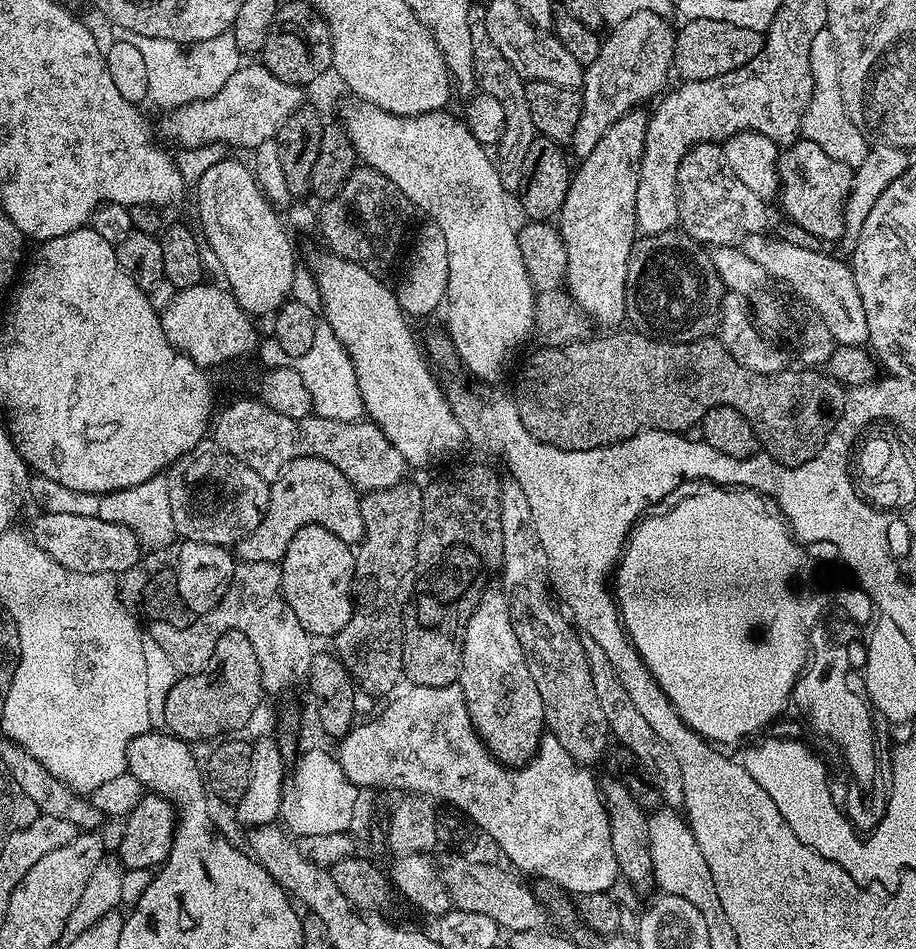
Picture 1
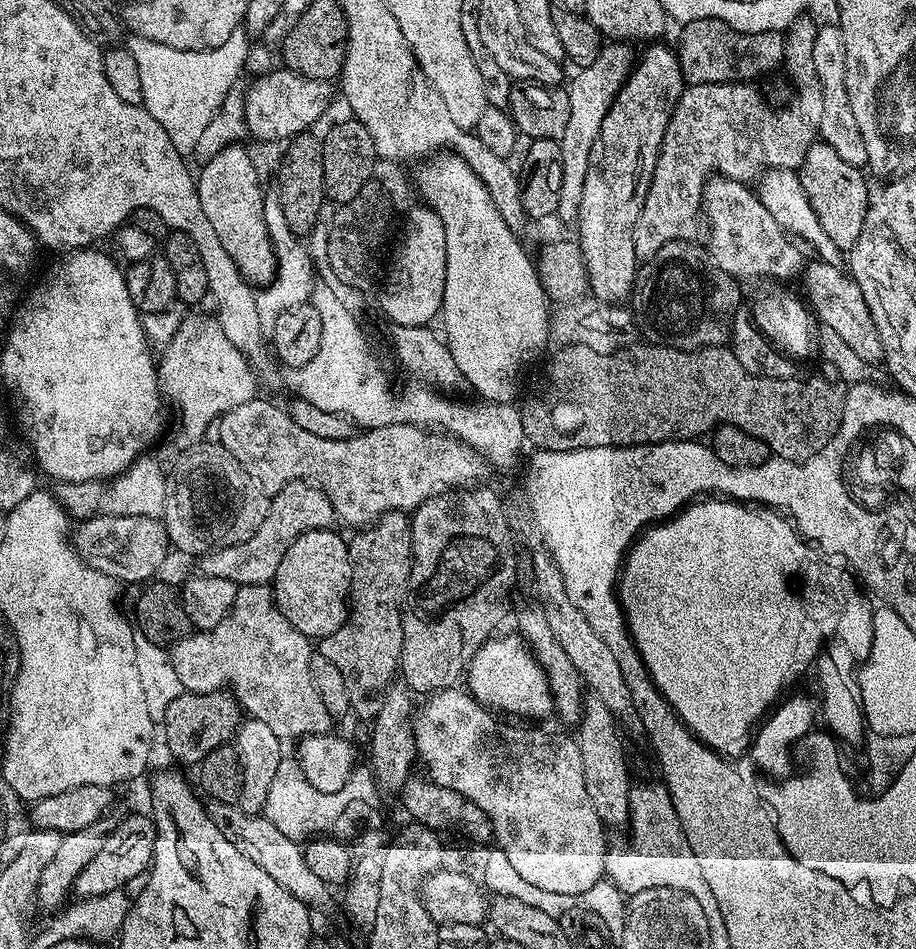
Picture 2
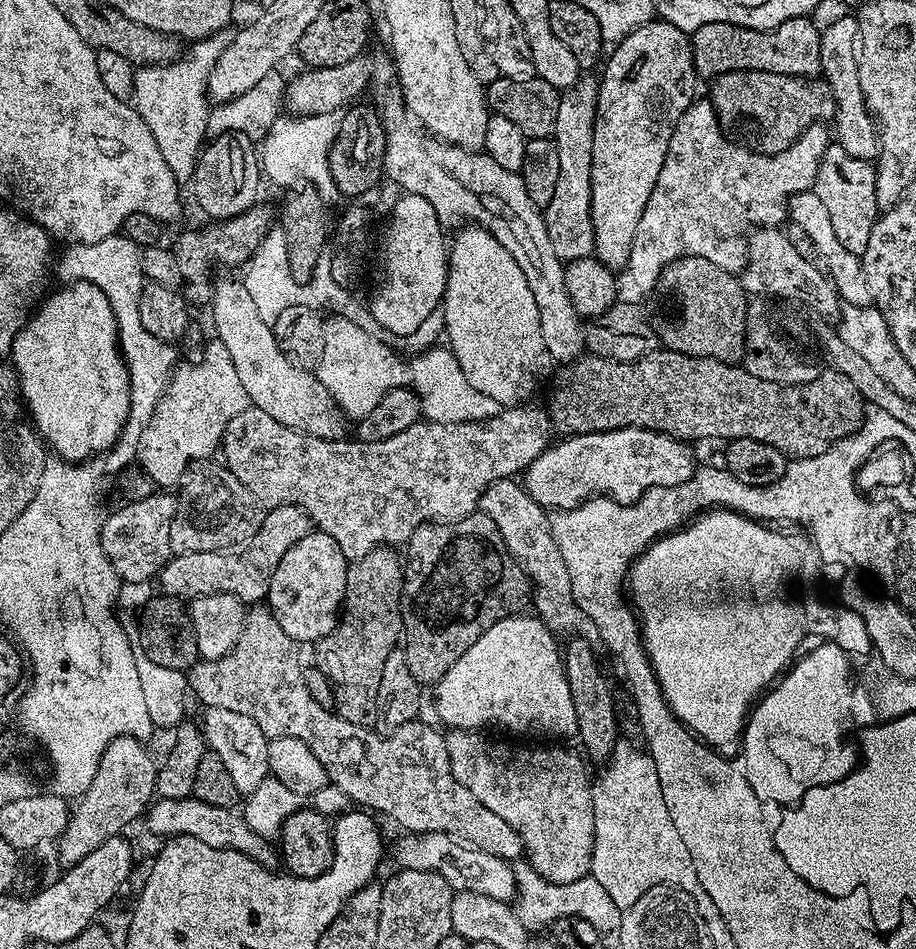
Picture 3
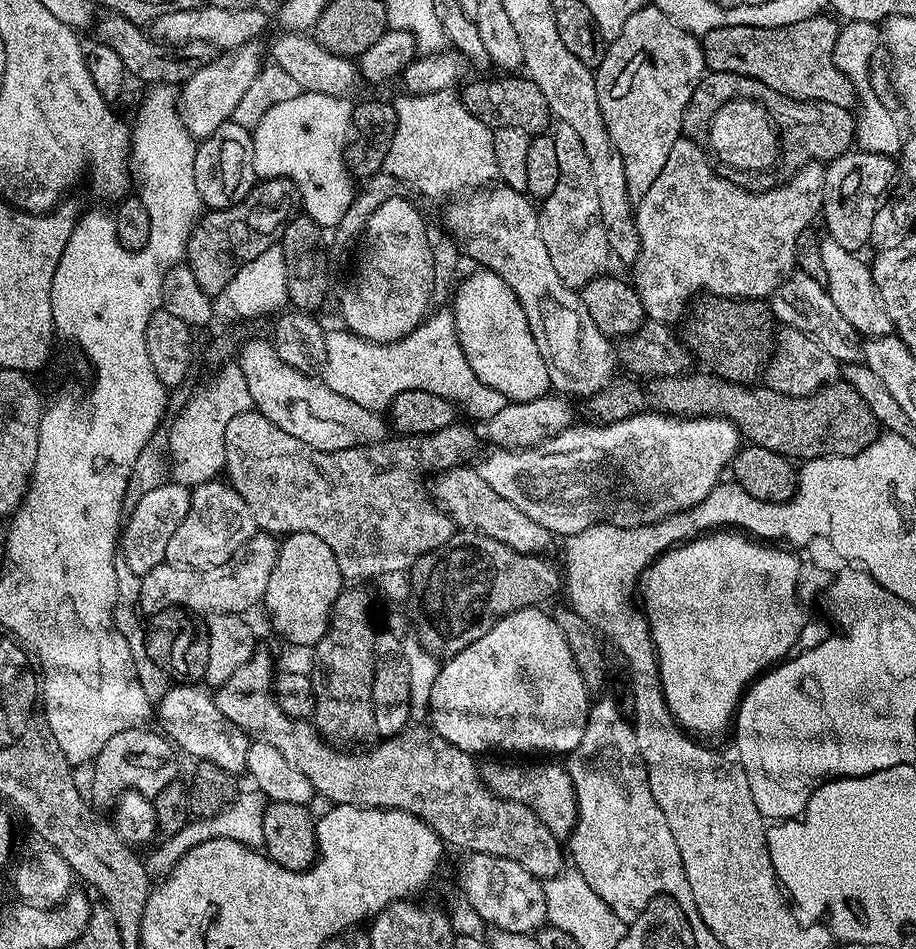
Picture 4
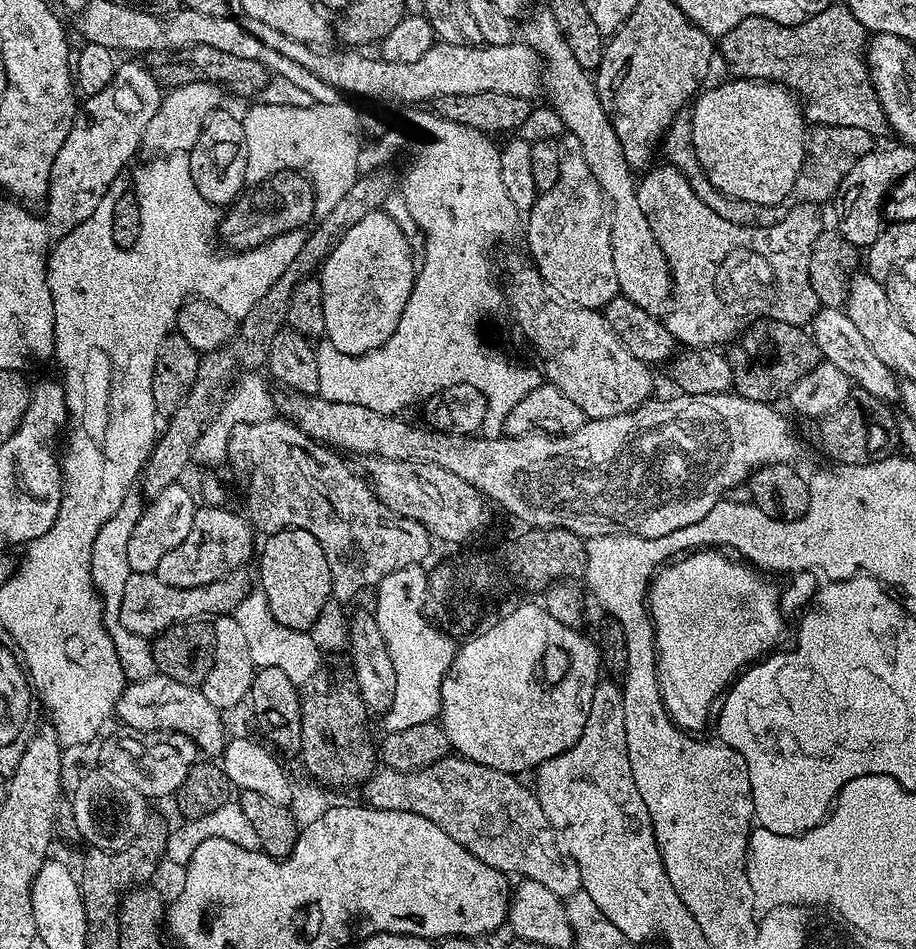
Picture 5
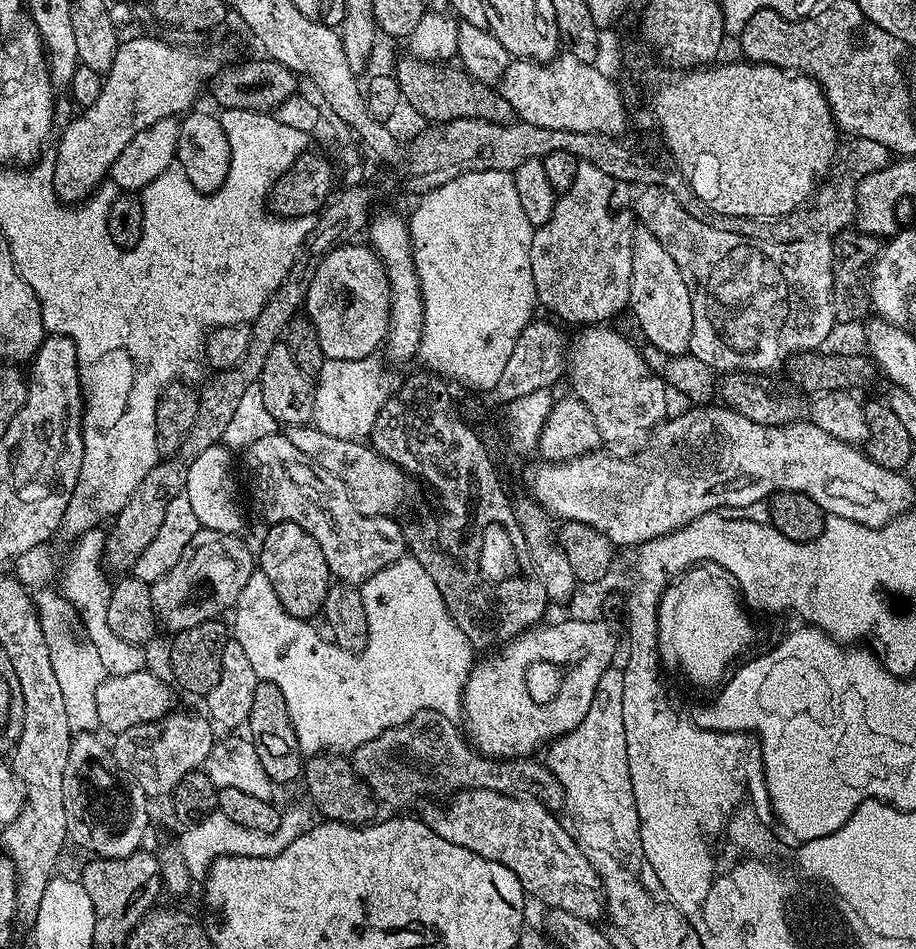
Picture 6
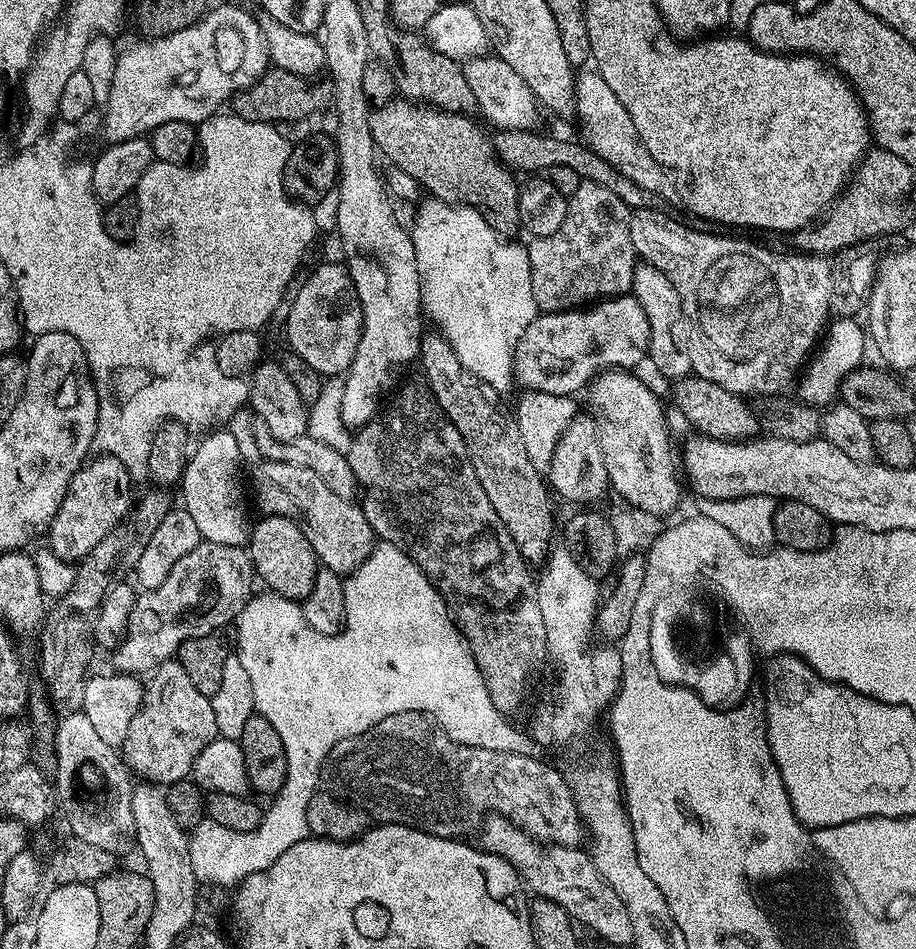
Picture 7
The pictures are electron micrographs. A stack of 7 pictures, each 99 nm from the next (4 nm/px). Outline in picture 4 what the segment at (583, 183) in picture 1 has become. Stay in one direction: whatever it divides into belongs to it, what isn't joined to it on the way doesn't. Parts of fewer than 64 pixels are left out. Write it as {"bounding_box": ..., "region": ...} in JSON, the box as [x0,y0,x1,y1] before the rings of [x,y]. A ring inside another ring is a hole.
{"bounding_box":[594,2,705,202],"region":[[[650,2],[634,10],[626,26],[622,26],[622,34],[605,47],[602,62],[594,70],[598,106],[602,110],[602,122],[606,122],[606,134],[610,134],[610,142],[622,158],[622,166],[626,166],[628,196],[634,202],[638,202],[646,190],[654,186],[654,178],[662,174],[662,166],[666,166],[666,158],[670,158],[670,146],[681,139],[682,116],[687,103],[705,73],[703,43],[693,33],[670,22],[670,18]]]}

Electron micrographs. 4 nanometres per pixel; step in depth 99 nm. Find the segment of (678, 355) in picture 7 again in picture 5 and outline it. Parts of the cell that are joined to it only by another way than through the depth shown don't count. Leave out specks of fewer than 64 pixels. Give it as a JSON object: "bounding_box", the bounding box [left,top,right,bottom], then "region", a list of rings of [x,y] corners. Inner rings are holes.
{"bounding_box":[523,6,672,313],"region":[[[540,6],[530,16],[523,21],[523,43],[531,46],[540,56],[542,84],[546,92],[548,88],[548,96],[552,99],[549,100],[550,107],[562,118],[567,135],[582,142],[582,154],[590,166],[590,174],[598,178],[598,186],[603,190],[610,209],[610,244],[614,250],[614,272],[618,278],[620,295],[630,298],[630,302],[636,306],[642,306],[642,310],[659,313],[659,308],[663,309],[672,295],[672,272],[668,269],[666,254],[662,254],[658,238],[654,238],[654,230],[650,230],[650,222],[646,222],[646,214],[642,214],[642,206],[638,206],[638,180],[633,168],[626,162],[624,145],[608,121],[589,69],[578,66],[574,54],[570,54],[570,46],[566,46],[566,38],[562,38],[562,30],[558,30],[554,14],[546,6]]]}

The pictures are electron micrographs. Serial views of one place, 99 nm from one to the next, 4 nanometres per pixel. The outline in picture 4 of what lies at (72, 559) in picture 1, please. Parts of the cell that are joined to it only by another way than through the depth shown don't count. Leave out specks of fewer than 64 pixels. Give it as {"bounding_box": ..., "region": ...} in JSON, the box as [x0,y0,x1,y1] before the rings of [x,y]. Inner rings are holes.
{"bounding_box":[118,482,191,576],"region":[[[165,482],[143,495],[132,512],[127,513],[126,523],[118,536],[118,552],[134,574],[144,576],[150,570],[154,570],[154,566],[165,563],[164,555],[166,545],[170,542],[170,534],[174,534],[182,518],[186,518],[186,510],[190,510],[191,497],[189,485]]]}

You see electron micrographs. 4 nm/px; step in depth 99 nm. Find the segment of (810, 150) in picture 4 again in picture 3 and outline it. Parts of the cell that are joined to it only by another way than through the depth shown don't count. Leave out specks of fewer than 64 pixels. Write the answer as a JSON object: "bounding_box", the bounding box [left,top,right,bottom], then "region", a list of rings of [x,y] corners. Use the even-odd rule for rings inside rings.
{"bounding_box":[708,72,836,148],"region":[[[731,72],[713,77],[711,84],[708,98],[725,121],[735,116],[756,120],[761,134],[768,140],[780,140],[780,148],[789,148],[811,124],[831,121],[836,115],[836,103],[823,82],[769,72]]]}

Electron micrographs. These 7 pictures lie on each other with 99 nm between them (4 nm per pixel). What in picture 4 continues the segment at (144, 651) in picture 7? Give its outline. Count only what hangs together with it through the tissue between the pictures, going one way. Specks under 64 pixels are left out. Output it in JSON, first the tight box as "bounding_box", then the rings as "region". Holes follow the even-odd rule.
{"bounding_box":[165,478,258,568],"region":[[[217,478],[197,484],[191,489],[190,510],[186,510],[186,518],[170,534],[170,542],[166,545],[165,561],[182,568],[213,568],[222,566],[232,557],[246,541],[255,536],[258,529],[250,514],[250,506],[242,502],[242,498],[231,484]]]}

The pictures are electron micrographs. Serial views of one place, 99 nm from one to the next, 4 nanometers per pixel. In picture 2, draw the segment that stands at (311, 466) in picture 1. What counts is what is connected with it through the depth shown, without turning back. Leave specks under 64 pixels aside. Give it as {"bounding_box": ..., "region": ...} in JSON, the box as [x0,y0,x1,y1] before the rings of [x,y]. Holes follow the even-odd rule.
{"bounding_box":[198,480,337,586],"region":[[[291,480],[269,499],[266,518],[253,536],[246,538],[246,542],[241,544],[217,548],[214,552],[205,552],[198,560],[199,571],[205,576],[226,578],[237,586],[271,585],[272,579],[276,577],[278,562],[282,562],[282,554],[290,550],[292,543],[303,532],[309,532],[315,528],[332,528],[337,520],[334,506],[323,488],[307,480]]]}

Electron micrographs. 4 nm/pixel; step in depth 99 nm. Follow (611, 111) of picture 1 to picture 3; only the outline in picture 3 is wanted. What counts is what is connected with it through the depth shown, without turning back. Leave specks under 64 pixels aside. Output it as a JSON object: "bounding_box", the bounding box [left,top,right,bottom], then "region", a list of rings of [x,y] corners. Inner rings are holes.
{"bounding_box":[543,75,597,262],"region":[[[581,75],[574,87],[567,89],[560,97],[558,122],[554,139],[558,150],[558,183],[554,198],[543,205],[546,234],[550,234],[550,246],[562,262],[586,258],[596,251],[594,244],[594,222],[590,214],[592,197],[592,151],[594,150],[594,122],[596,121],[597,77]]]}

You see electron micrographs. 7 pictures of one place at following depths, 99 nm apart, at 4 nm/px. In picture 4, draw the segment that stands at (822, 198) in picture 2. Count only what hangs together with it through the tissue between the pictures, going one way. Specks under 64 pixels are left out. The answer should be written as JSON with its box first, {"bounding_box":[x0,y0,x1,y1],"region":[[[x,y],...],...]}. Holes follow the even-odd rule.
{"bounding_box":[822,150,898,253],"region":[[[853,150],[842,154],[836,160],[827,161],[824,169],[824,206],[822,209],[822,224],[828,227],[827,235],[834,242],[838,242],[838,246],[842,246],[846,250],[859,253],[860,247],[867,245],[870,240],[870,230],[874,222],[874,214],[878,205],[881,203],[884,191],[888,188],[888,183],[892,180],[892,175],[897,175],[898,164],[893,157],[886,154],[870,154]]]}

